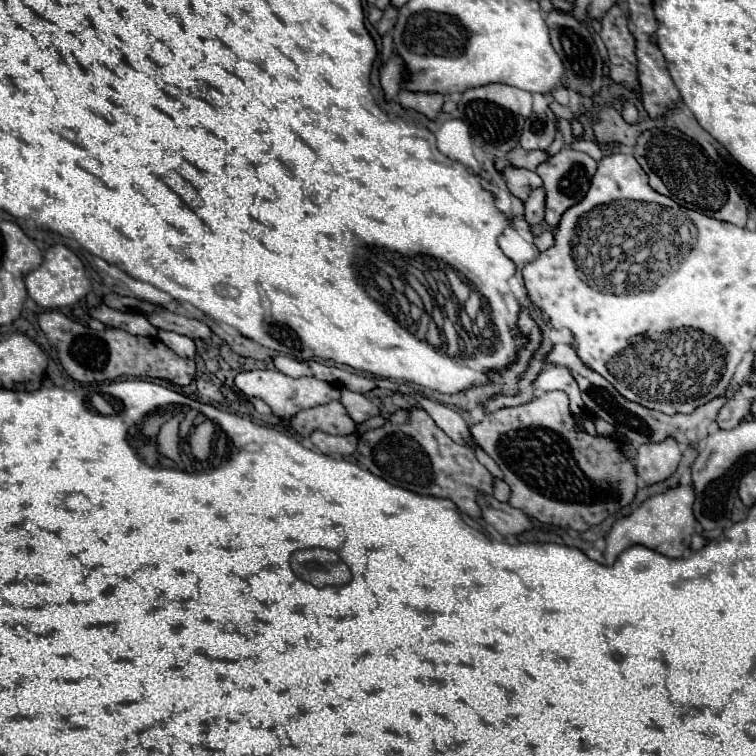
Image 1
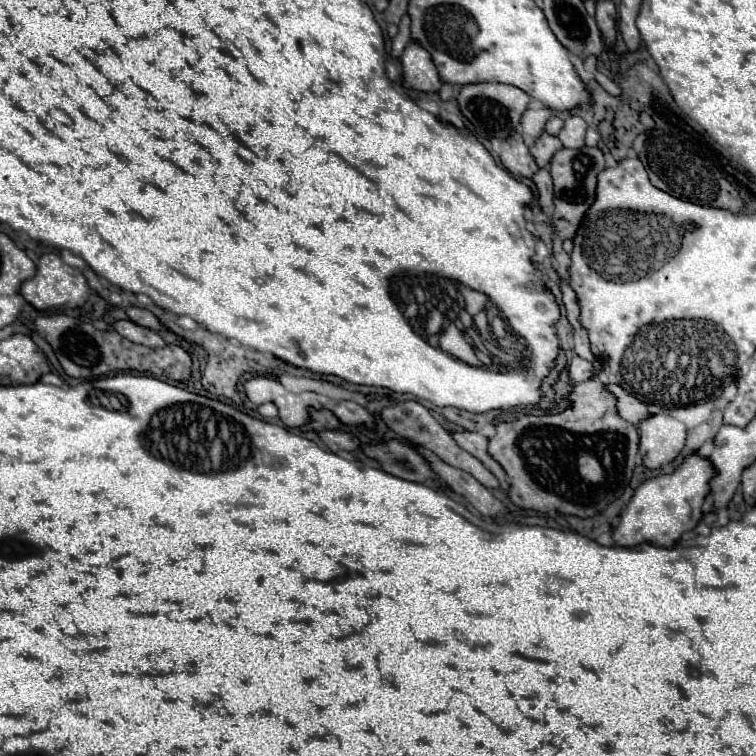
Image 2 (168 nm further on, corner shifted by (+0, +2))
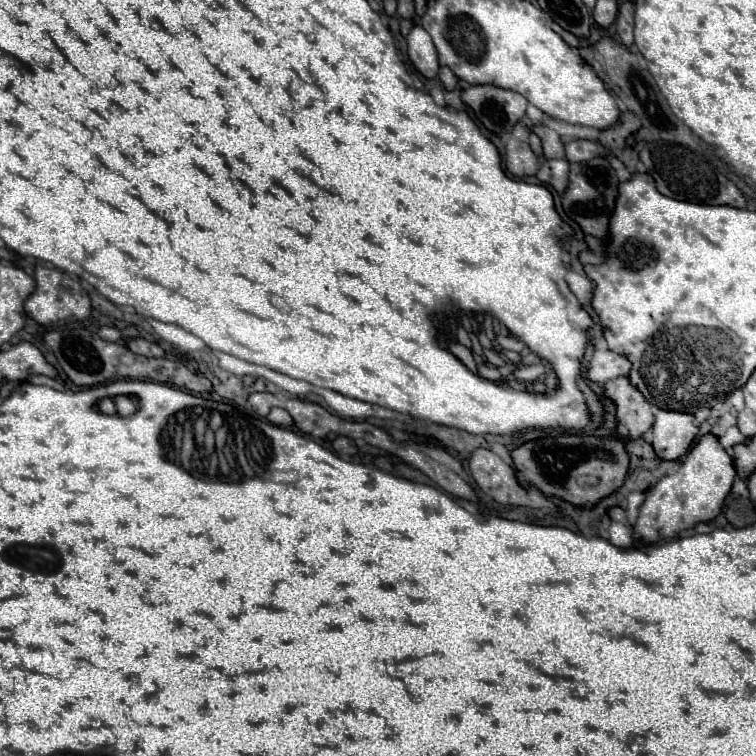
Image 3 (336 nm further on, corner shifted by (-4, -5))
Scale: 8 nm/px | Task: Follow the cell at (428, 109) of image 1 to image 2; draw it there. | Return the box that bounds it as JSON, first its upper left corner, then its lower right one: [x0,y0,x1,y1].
[402,41,442,91]

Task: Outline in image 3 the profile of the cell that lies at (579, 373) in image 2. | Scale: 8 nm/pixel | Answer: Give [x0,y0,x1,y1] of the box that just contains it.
[586,350,630,384]

